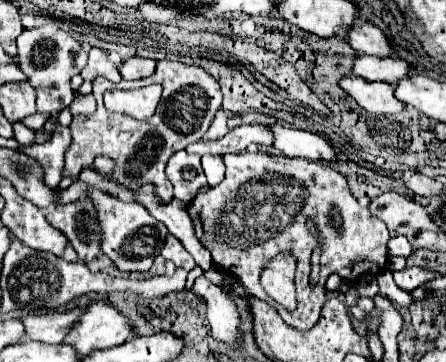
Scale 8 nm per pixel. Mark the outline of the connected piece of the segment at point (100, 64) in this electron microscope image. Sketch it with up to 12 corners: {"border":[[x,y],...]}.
{"border":[[90,48],[80,76],[122,80],[118,68],[100,48]]}

